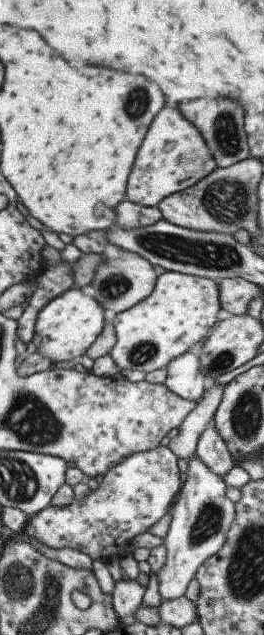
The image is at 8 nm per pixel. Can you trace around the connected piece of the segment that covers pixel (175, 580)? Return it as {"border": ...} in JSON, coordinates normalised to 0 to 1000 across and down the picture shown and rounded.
{"border":[[[742,717],[708,728],[705,753],[640,803],[636,841],[617,847],[629,882],[595,901],[598,935],[614,946],[682,942],[712,917],[780,879],[818,872],[856,850],[886,816],[886,792],[856,784],[856,765],[818,746],[795,746]]]}

